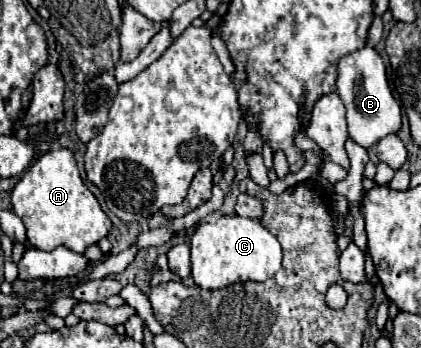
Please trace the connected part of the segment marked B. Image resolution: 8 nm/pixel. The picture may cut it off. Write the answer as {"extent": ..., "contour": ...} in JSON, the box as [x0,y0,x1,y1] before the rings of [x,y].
{"extent":[338,47,402,149],"contour":[[[362,47],[338,61],[338,95],[346,105],[348,135],[364,149],[376,145],[380,139],[394,135],[402,127],[402,113],[398,101],[392,97],[386,79],[386,65],[374,47]]]}

